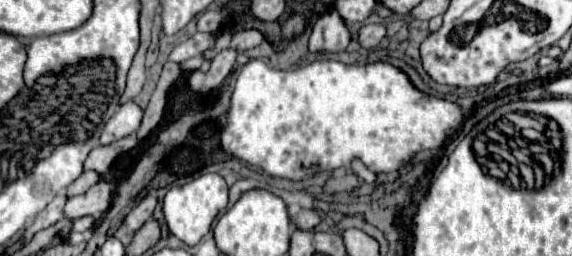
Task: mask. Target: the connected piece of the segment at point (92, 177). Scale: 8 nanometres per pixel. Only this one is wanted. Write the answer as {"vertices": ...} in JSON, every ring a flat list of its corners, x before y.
{"vertices":[[85,171,77,181,73,181,69,187,67,187,67,197,75,197,75,195,81,195,85,193,89,187,93,187,95,183,99,181,99,175,95,171]]}

